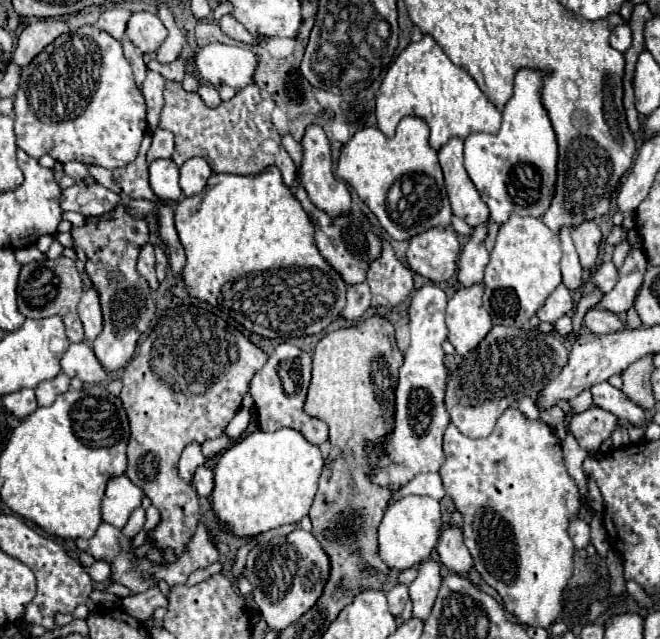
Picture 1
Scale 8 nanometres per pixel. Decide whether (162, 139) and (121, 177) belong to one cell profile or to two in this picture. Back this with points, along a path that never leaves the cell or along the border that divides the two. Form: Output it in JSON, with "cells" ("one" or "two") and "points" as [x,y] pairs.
{"cells":"two","points":[[149,163],[147,161],[147,153],[151,146],[151,133]]}

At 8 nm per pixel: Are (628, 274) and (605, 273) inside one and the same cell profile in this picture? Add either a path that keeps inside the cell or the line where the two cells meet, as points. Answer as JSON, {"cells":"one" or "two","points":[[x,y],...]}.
{"cells":"two","points":[[604,294],[610,292],[610,290],[612,290],[612,288],[614,288],[614,286],[616,286],[616,284],[618,283],[619,269]]}

